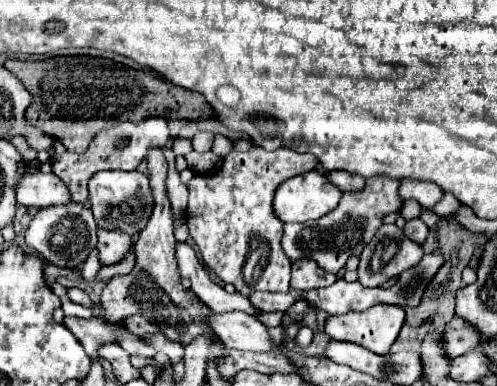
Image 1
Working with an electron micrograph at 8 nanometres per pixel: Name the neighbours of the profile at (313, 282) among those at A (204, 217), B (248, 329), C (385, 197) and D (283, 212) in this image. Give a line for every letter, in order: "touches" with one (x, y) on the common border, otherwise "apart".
A: touches (290, 274)
B: apart
C: touches (317, 264)
D: apart

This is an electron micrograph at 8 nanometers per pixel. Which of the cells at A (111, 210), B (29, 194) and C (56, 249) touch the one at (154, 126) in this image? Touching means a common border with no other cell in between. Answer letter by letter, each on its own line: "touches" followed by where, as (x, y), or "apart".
A: touches (103, 170)
B: touches (64, 183)
C: touches (79, 202)

